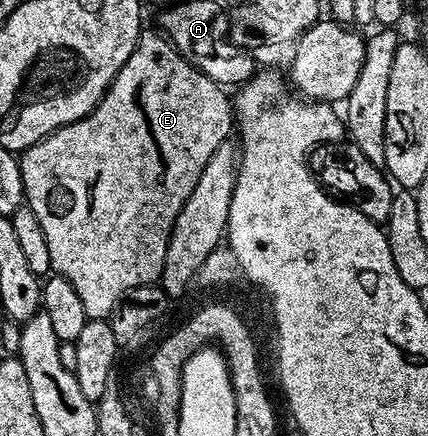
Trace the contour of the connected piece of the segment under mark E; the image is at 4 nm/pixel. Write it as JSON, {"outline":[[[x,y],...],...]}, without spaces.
{"outline":[[[144,30],[129,61],[121,65],[117,77],[109,85],[109,89],[103,94],[97,106],[81,121],[57,129],[43,142],[33,145],[18,156],[25,205],[33,209],[37,221],[41,221],[45,242],[49,245],[52,272],[65,277],[65,281],[69,281],[69,285],[77,289],[77,297],[81,297],[81,305],[85,305],[88,320],[106,320],[129,289],[154,284],[162,276],[167,238],[171,235],[171,226],[175,224],[177,213],[181,213],[189,193],[193,193],[193,185],[197,185],[201,169],[209,165],[209,157],[213,157],[219,144],[228,142],[230,135],[227,134],[233,131],[233,103],[229,95],[227,99],[227,95],[228,92],[224,88],[209,77],[205,77],[205,73],[197,70],[185,57],[181,57],[181,53],[171,44],[170,39],[164,37],[158,30]]]}

